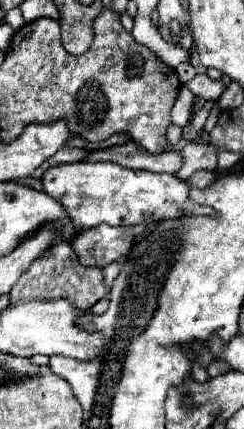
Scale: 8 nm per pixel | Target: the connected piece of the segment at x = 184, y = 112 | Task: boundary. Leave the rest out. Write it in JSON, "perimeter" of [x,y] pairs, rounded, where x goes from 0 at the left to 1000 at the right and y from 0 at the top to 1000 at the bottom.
{"perimeter":[[[742,200],[734,228],[725,228],[725,238],[717,238],[709,256],[701,256],[701,284],[717,294],[742,294],[750,298],[758,289],[775,289],[783,266],[791,266],[791,252],[783,252],[791,238],[799,238],[799,224],[783,224],[783,214],[758,200]]]}

